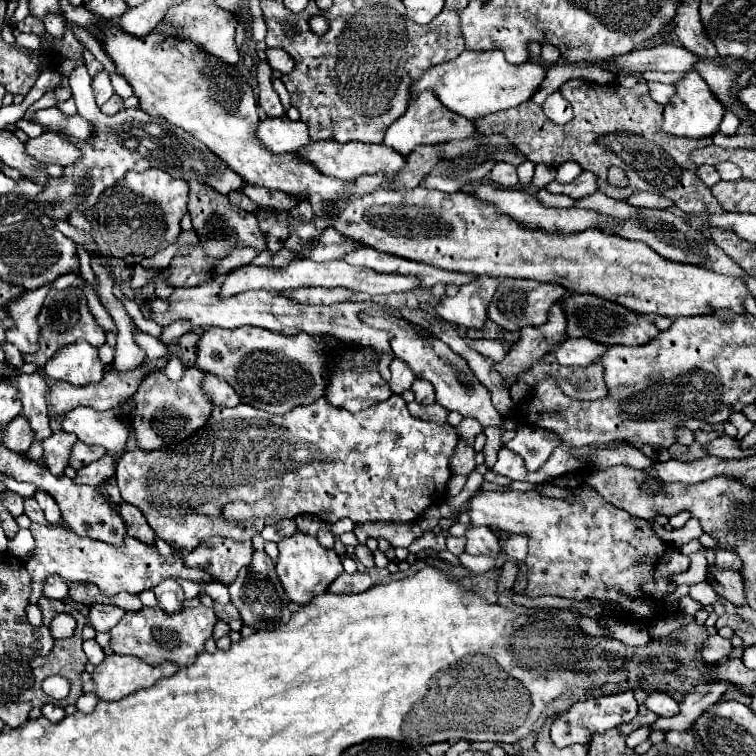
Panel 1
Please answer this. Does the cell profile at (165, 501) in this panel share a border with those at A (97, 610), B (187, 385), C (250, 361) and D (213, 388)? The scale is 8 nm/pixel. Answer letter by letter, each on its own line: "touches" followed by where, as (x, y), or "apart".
A: apart
B: touches (178, 442)
C: touches (280, 414)
D: touches (226, 406)

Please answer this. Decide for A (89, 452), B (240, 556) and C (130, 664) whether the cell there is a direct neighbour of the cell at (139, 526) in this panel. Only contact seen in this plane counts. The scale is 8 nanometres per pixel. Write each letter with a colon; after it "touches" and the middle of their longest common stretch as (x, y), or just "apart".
A: apart
B: apart
C: apart

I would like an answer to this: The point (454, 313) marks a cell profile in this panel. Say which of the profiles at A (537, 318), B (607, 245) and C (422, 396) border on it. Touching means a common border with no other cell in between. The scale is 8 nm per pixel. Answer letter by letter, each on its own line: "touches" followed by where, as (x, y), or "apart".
A: touches (492, 298)
B: touches (487, 276)
C: apart

